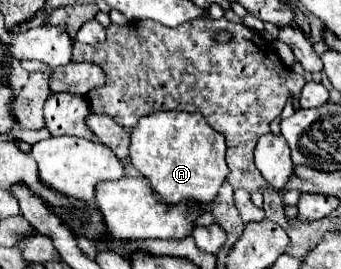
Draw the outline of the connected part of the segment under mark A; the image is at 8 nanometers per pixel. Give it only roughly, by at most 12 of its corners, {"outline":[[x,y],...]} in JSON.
{"outline":[[157,111],[131,163],[169,205],[207,209],[229,167],[201,115]]}

